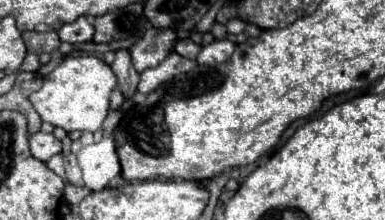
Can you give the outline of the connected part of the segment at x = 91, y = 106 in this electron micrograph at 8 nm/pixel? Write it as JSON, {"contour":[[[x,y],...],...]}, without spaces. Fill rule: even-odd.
{"contour":[[[65,57],[49,75],[43,77],[41,89],[37,89],[29,99],[39,113],[41,121],[47,121],[55,127],[69,131],[97,131],[101,129],[107,113],[109,113],[109,93],[117,83],[111,67],[93,57]]]}

